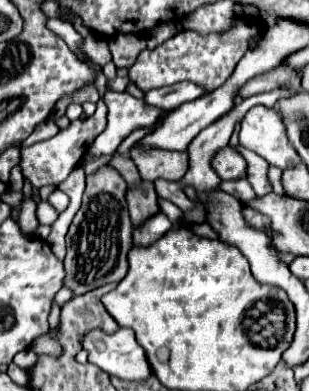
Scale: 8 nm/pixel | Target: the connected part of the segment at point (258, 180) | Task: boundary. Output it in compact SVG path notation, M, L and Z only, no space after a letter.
M238 146L236 150L244 156L244 160L246 160L246 164L248 164L246 178L248 178L248 182L252 184L254 192L256 192L258 196L272 192L272 186L270 186L270 182L268 182L268 166L270 166L270 164L268 164L264 158L260 158L258 154L254 154L254 152L250 152L250 150L242 148L242 146Z

